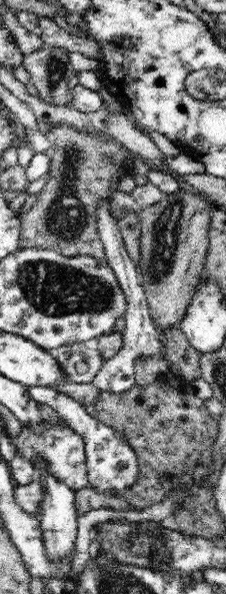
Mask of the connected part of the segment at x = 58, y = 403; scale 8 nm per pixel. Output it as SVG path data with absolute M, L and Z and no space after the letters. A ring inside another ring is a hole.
M28 386L30 396L40 404L49 405L60 415L71 430L82 435L85 442L85 454L88 470L89 486L99 493L121 496L126 491L133 488L135 483L139 481L139 462L137 462L137 454L131 449L131 443L123 438L119 431L113 426L105 425L97 418L93 418L88 414L78 401L69 397L65 393L59 393L59 390L49 386Z

